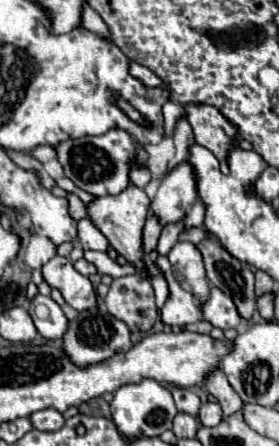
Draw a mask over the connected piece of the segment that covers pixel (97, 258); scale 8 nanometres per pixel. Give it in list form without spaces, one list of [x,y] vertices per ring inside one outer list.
[[[88,250],[88,252],[84,252],[84,258],[88,260],[88,262],[92,262],[96,268],[98,268],[98,274],[108,274],[108,276],[112,276],[112,278],[118,278],[118,276],[124,276],[124,274],[134,274],[136,270],[132,268],[132,266],[118,266],[108,254],[104,254],[104,252],[92,252],[92,250]]]

